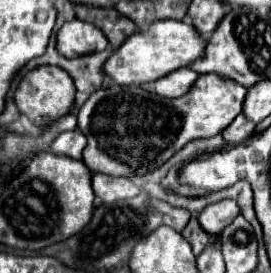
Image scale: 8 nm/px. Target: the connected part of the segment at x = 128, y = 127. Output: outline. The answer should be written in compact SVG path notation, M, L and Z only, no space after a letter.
M213 73L199 75L189 93L177 99L165 99L141 87L111 85L107 89L99 89L87 99L77 115L77 125L87 137L83 163L93 173L143 177L151 169L159 169L189 141L219 135L241 113L245 93L247 89L239 83L225 81Z

